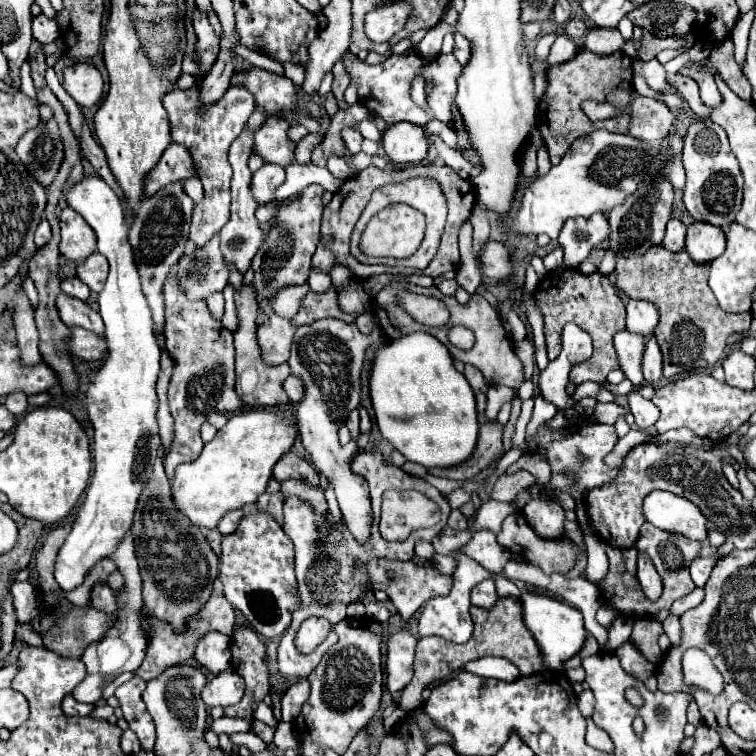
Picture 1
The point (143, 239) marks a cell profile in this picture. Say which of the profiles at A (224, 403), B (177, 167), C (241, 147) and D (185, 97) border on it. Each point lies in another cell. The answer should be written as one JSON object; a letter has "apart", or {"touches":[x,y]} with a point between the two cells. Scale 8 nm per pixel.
{"A":{"touches":[163,302]},"B":{"touches":[162,188]},"C":{"touches":[177,263]},"D":{"touches":[189,222]}}

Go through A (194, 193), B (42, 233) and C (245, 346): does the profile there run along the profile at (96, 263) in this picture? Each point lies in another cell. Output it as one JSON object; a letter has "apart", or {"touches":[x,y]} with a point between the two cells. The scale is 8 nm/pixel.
{"A":"apart","B":"apart","C":"apart"}

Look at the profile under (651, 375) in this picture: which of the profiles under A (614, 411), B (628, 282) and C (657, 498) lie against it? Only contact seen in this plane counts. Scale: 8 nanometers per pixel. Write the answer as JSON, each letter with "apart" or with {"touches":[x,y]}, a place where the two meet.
{"A":"apart","B":{"touches":[661,354]},"C":"apart"}

